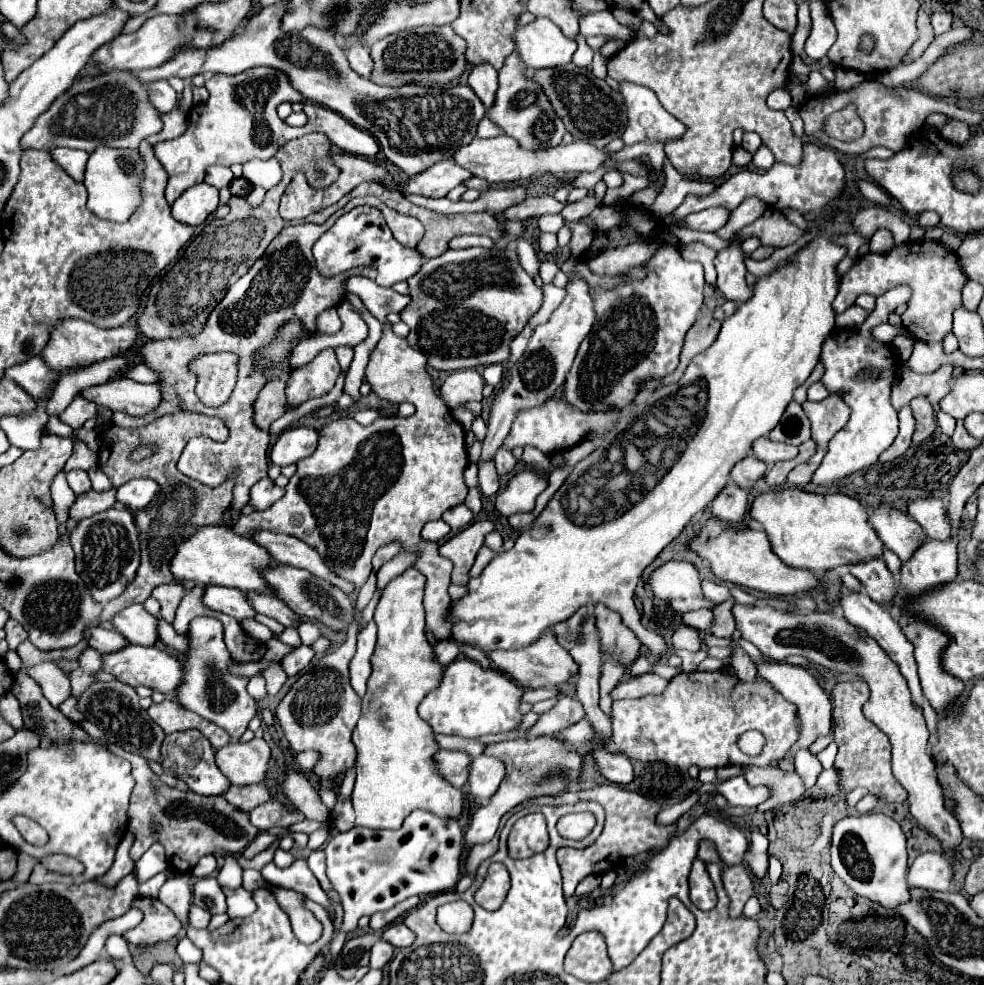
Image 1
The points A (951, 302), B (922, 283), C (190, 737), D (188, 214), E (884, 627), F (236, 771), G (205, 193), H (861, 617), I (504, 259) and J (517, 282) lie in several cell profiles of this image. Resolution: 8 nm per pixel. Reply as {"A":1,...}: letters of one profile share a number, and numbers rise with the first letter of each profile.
{"A":1,"B":1,"C":2,"D":3,"E":4,"F":5,"G":3,"H":4,"I":6,"J":6}

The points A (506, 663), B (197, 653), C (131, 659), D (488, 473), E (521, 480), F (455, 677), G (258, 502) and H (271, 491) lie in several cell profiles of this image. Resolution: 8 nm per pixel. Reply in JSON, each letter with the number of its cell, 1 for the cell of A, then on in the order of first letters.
{"A":1,"B":2,"C":3,"D":4,"E":5,"F":6,"G":7,"H":7}

